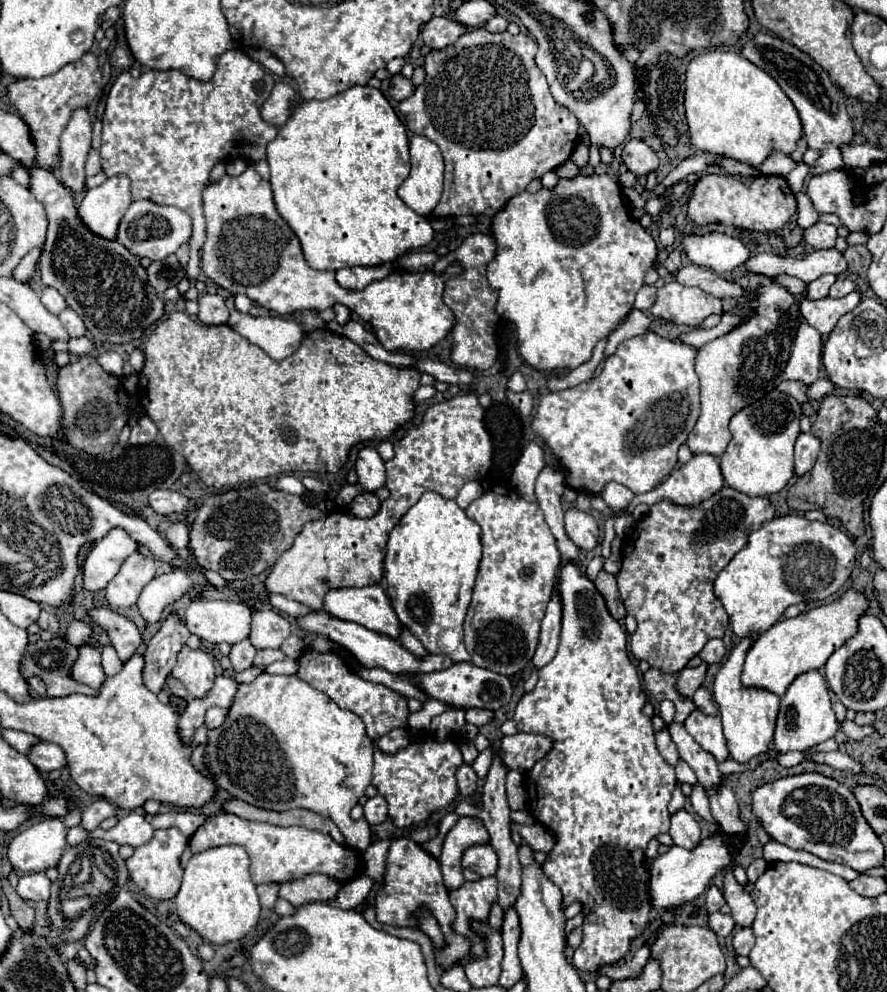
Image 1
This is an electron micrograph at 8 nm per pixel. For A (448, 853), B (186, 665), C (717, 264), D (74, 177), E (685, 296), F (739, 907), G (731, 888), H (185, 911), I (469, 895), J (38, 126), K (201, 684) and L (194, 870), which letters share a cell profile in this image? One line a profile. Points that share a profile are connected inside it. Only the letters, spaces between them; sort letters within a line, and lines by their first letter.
A
B K
C
D
E
F G
H L
I
J

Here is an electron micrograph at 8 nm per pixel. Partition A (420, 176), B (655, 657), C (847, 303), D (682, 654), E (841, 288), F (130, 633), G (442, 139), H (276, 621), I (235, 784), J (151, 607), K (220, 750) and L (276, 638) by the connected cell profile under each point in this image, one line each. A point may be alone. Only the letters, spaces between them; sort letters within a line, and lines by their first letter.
A
B D
C
E
F
G
H L
I K
J

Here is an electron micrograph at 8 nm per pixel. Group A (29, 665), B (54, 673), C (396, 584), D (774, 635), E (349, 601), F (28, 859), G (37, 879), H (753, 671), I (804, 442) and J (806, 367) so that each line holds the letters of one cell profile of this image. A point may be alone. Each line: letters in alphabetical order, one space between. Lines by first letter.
A B
C
D H
E
F
G
I
J

